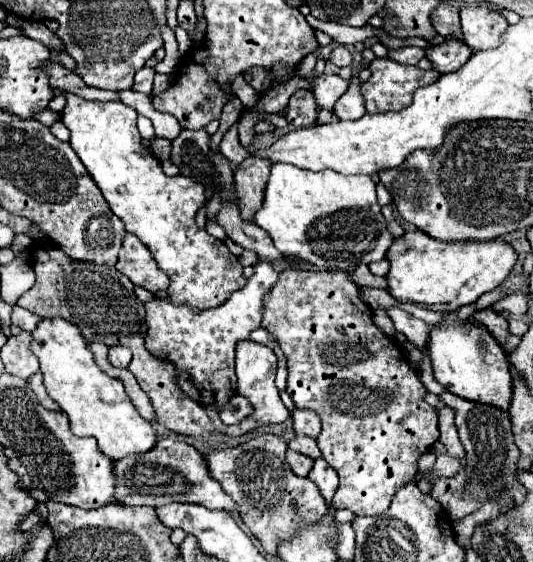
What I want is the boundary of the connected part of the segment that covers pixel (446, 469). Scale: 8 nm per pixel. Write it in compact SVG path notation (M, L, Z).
M438 455L436 457L436 465L432 471L434 479L446 479L446 477L454 477L460 471L460 461L456 457L450 455Z

